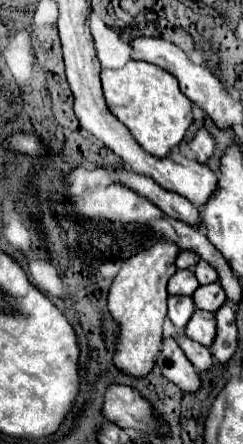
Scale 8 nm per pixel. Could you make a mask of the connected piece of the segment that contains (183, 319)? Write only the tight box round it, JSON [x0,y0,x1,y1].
[167,296,195,330]

